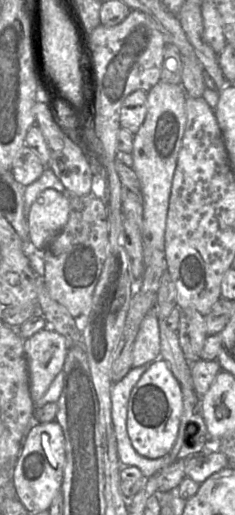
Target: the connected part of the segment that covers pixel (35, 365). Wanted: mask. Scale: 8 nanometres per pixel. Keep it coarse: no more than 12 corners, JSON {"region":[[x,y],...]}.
{"region":[[46,327],[25,339],[35,403],[62,371],[69,341]]}

